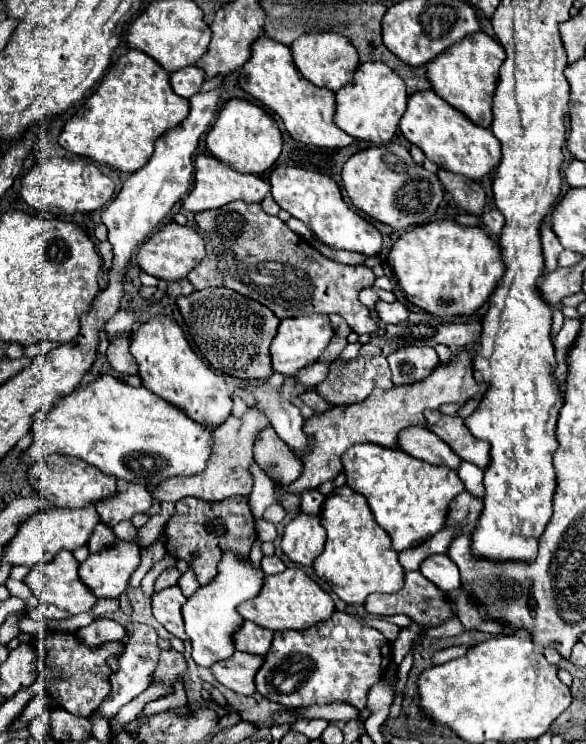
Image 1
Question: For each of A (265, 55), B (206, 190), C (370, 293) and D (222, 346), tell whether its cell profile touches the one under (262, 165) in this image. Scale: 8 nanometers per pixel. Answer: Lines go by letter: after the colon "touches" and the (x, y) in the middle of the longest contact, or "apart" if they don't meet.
A: touches (270, 111)
B: touches (231, 167)
C: apart
D: apart

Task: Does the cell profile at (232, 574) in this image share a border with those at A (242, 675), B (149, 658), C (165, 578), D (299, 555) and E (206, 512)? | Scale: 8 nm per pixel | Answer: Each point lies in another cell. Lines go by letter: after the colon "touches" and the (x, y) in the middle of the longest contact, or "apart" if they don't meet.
A: touches (223, 659)
B: apart
C: apart
D: apart
E: touches (218, 565)

